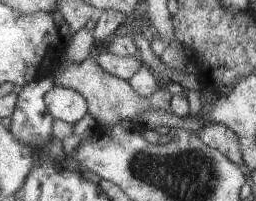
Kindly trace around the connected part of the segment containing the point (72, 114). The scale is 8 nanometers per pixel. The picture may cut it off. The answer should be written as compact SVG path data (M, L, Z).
M53 86L44 97L49 113L55 119L61 119L74 125L88 113L87 100L78 91L71 88Z

